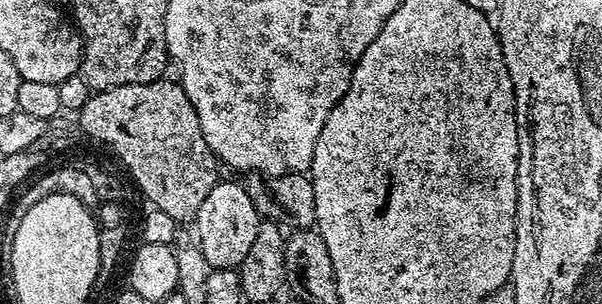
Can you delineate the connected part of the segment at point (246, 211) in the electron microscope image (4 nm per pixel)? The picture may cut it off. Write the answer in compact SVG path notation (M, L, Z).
M226 180L216 182L213 192L205 196L205 204L201 204L199 214L193 220L193 227L199 233L198 253L208 262L211 270L238 268L257 237L260 221L257 208L253 208L253 200L249 200L249 192L242 184Z

